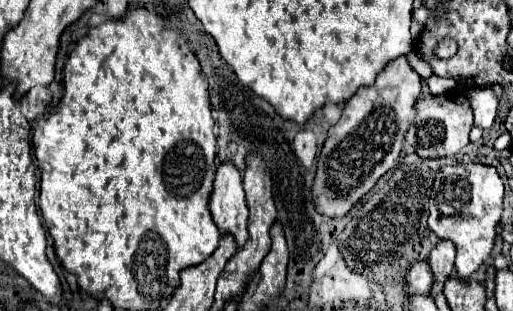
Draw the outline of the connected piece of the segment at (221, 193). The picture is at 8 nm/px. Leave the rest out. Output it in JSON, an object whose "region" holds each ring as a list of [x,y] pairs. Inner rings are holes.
{"region":[[[222,161],[216,169],[214,191],[210,195],[210,211],[220,233],[232,233],[238,247],[246,243],[248,207],[242,189],[242,175],[232,161]]]}

